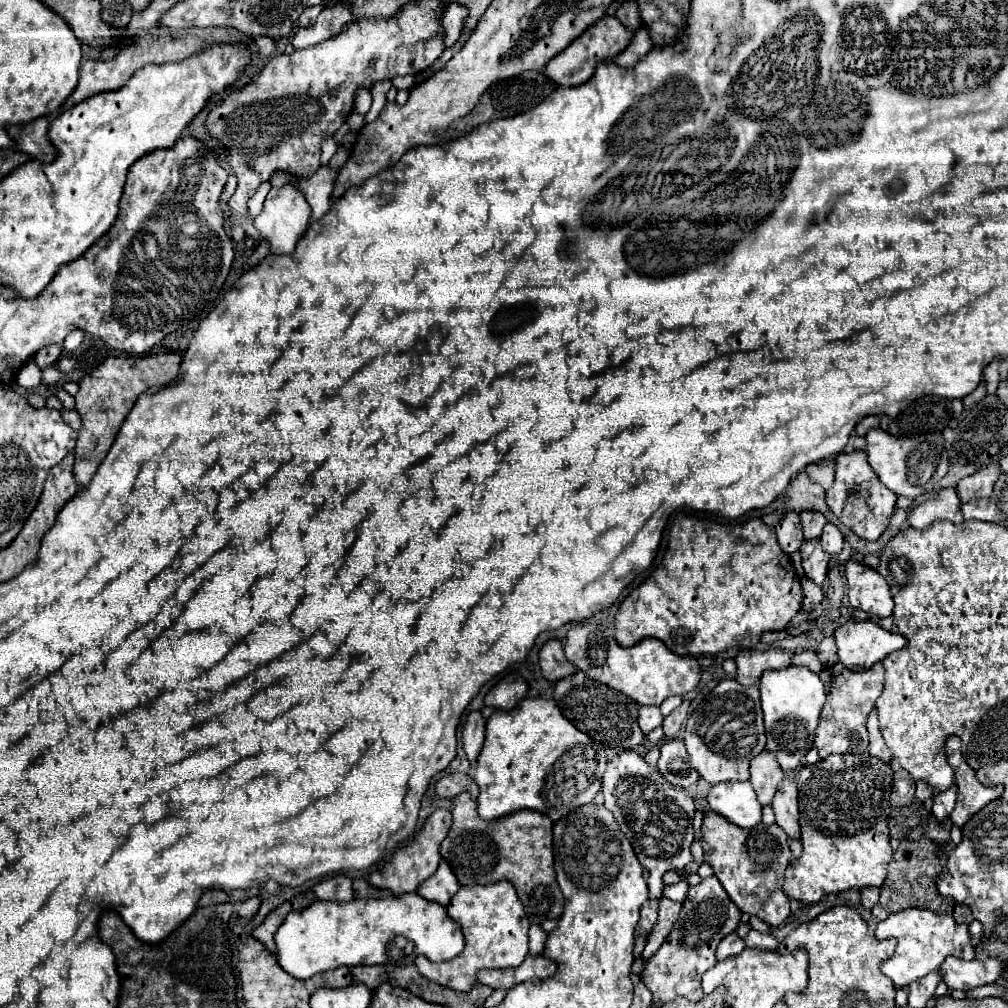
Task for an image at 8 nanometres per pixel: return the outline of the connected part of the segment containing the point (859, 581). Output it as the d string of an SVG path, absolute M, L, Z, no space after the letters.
M848 560L844 564L848 600L852 608L864 610L874 618L886 618L892 614L894 600L886 580L874 570L860 562Z

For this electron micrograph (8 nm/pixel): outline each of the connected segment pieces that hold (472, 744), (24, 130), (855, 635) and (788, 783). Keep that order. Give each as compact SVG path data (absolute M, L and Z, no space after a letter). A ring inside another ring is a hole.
M480 710L470 712L466 718L466 724L462 728L464 752L470 762L476 762L476 758L480 754L480 748L484 744L484 728L486 728L486 720L482 718L482 712Z
M38 118L32 124L24 124L24 126L6 126L8 136L12 136L14 140L14 148L24 152L26 156L48 164L54 160L56 150L52 148L50 140L48 140L48 118Z
M848 620L834 630L834 640L838 646L840 662L854 672L864 672L876 662L884 660L888 654L902 650L906 638L882 630L876 622Z
M784 778L778 784L778 790L772 800L772 808L776 814L776 824L790 836L800 838L800 824L798 824L798 790L794 778Z

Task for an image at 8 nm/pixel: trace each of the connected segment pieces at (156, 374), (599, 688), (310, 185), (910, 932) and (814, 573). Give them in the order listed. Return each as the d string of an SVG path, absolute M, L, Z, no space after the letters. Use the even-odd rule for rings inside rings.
M164 352L164 354L150 354L150 356L110 356L106 358L96 370L86 374L78 386L76 398L76 412L82 418L82 428L78 432L76 442L76 462L74 462L74 478L80 488L88 486L94 472L98 470L100 462L108 454L120 424L124 422L126 414L132 410L134 402L142 392L152 386L170 384L180 370L182 354L180 352Z
M576 672L554 684L554 700L560 712L584 734L606 748L614 750L634 750L644 734L638 726L638 704L626 694L620 694L596 680L590 680L584 672Z
M322 166L316 174L310 177L301 177L296 185L302 192L308 204L312 206L312 220L318 220L322 214L328 212L332 206L332 192L336 184L336 172L328 166Z
M906 908L890 914L886 920L878 922L876 928L878 938L896 938L898 946L890 960L882 962L880 970L888 974L896 988L904 988L914 980L934 972L948 956L956 956L962 960L974 960L974 948L970 944L970 932L966 924L956 924L952 916L936 914L922 908Z
M808 540L800 546L800 554L802 554L802 568L806 572L806 576L816 582L818 586L824 584L826 574L828 574L828 560L830 556L822 550L818 540Z

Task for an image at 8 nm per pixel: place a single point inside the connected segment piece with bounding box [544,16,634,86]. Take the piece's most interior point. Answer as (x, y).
(603, 40)

